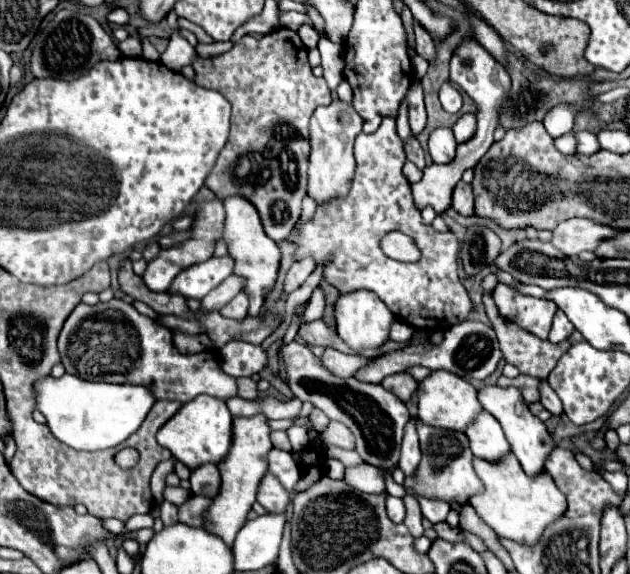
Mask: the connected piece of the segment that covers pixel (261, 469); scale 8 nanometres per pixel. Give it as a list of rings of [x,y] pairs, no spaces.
[[[251,416],[251,418],[233,418],[233,432],[235,432],[235,444],[231,446],[229,458],[219,464],[219,472],[223,476],[223,488],[219,490],[219,496],[213,498],[211,512],[207,512],[207,520],[211,524],[205,524],[209,532],[215,532],[221,536],[229,546],[235,540],[235,534],[241,530],[241,526],[247,520],[247,512],[251,510],[257,488],[261,478],[267,474],[267,456],[271,452],[271,440],[269,440],[269,426],[265,416]]]

